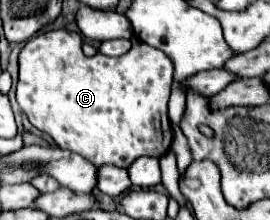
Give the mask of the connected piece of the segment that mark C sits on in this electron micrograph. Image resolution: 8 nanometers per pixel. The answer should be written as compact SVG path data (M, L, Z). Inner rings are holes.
M56 29L56 31L46 31L40 33L36 37L32 37L24 49L20 51L20 79L18 79L18 89L16 89L16 99L20 109L24 111L24 115L28 117L28 121L40 129L42 133L50 135L54 139L54 143L60 149L68 149L74 153L80 153L82 157L86 157L88 161L92 161L96 167L102 165L118 165L118 167L130 167L138 157L142 155L150 155L150 157L162 157L170 151L172 145L172 127L170 127L170 119L168 119L168 97L170 97L170 83L172 83L172 61L160 53L158 49L152 49L150 45L144 45L140 39L132 39L132 49L128 51L128 55L124 57L106 57L102 53L96 53L94 57L86 57L82 53L82 37L74 31L66 31L66 29Z

